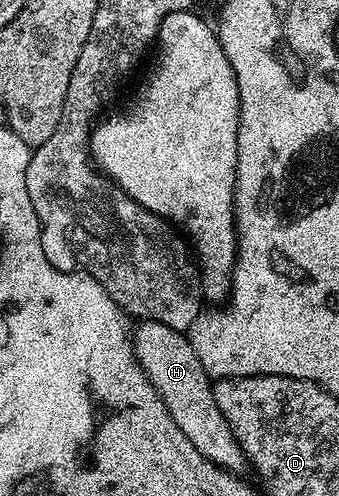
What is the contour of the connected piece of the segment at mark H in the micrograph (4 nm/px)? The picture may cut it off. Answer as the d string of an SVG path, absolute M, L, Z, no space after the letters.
M156 321L138 322L133 329L135 358L145 371L148 381L153 383L156 394L163 400L166 412L173 415L173 422L181 427L182 437L193 443L194 449L201 451L217 467L226 469L228 474L239 475L248 468L247 456L239 446L234 431L229 427L225 415L217 407L217 399L212 378L207 376L197 351L193 351L191 338L186 332L165 327Z

